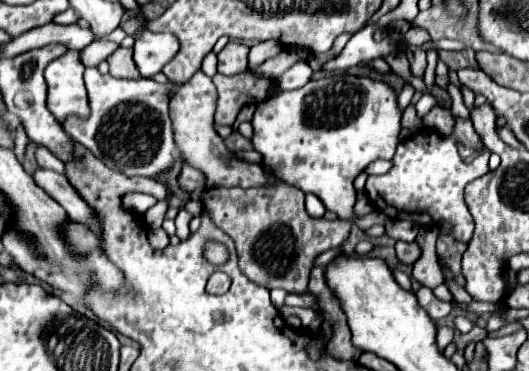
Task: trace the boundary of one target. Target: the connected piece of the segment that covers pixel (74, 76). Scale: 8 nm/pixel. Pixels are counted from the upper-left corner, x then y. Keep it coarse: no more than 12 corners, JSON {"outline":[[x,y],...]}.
{"outline":[[77,50],[45,68],[47,108],[59,122],[89,116]]}

